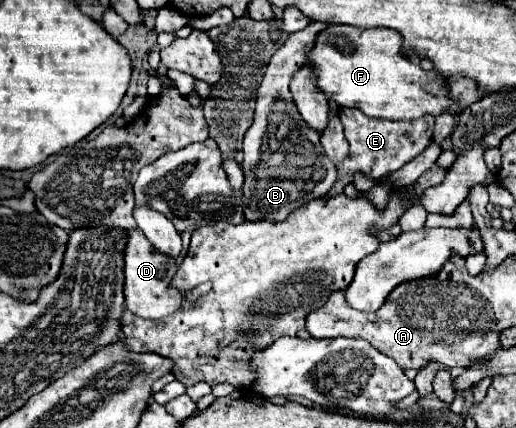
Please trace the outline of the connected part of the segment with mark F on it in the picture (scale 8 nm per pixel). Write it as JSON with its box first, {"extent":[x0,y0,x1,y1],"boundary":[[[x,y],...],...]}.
{"extent":[307,24,461,120],"boundary":[[[329,24],[321,36],[317,36],[317,44],[313,44],[307,54],[307,66],[313,70],[317,80],[317,88],[337,106],[357,106],[367,116],[389,118],[389,120],[411,120],[421,118],[423,114],[441,114],[449,110],[453,114],[461,112],[461,108],[449,100],[447,88],[443,86],[445,76],[439,72],[425,72],[423,68],[411,64],[405,56],[401,56],[401,34],[389,28],[353,28],[349,24]]]}

